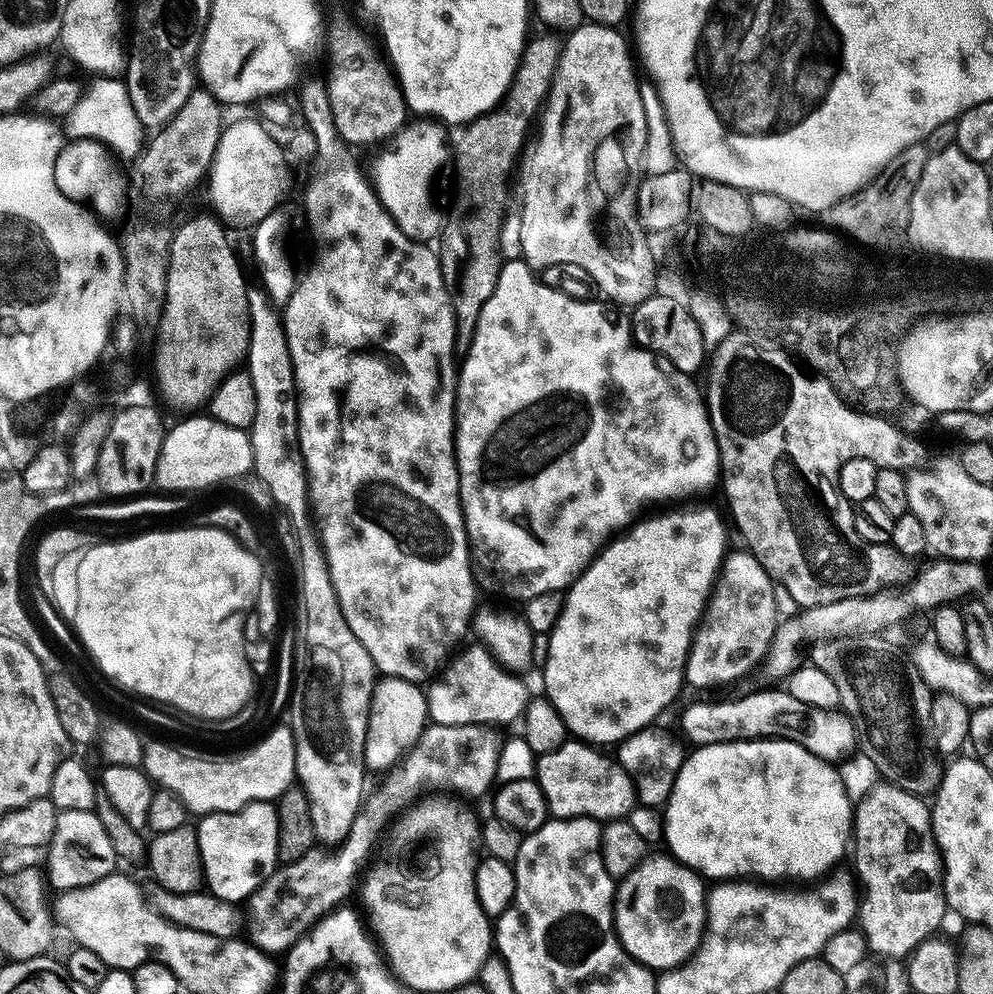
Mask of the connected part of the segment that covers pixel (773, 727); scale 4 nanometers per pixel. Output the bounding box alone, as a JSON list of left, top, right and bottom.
[680,690,806,746]

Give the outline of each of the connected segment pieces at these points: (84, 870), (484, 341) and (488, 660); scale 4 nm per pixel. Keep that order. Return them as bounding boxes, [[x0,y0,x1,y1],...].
[[46,810,118,890],[454,259,721,602],[427,646,516,726]]

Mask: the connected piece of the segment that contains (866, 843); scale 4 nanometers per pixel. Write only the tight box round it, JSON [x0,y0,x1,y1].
[851,782,946,958]

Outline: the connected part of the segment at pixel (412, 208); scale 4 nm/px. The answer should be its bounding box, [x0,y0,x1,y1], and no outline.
[370,118,450,242]

